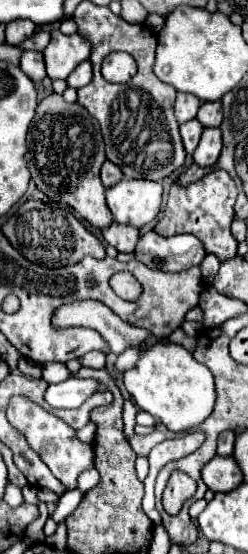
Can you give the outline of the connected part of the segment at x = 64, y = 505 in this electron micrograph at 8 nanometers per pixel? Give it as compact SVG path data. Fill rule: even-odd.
M78 488L68 490L68 492L60 498L60 502L56 504L56 510L50 514L50 520L54 520L56 524L64 522L64 520L76 510L76 506L78 506L80 500L82 500L82 496L84 496L84 494L82 494Z

